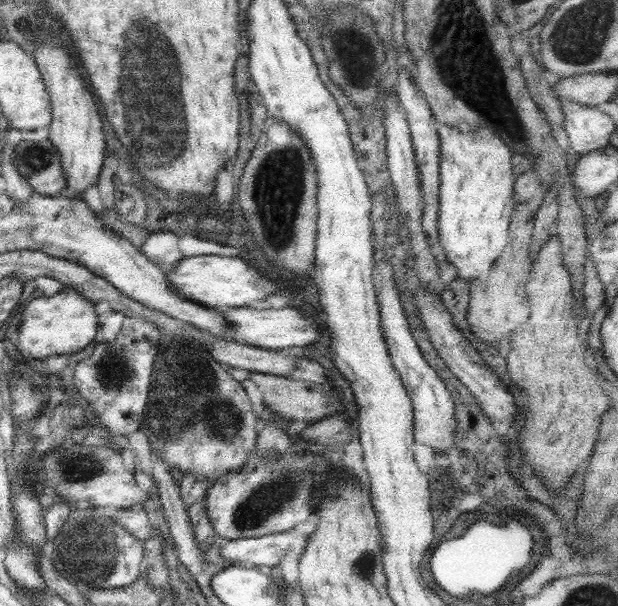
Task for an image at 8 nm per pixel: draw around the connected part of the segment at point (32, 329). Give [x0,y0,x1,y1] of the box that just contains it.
[15,287,97,359]

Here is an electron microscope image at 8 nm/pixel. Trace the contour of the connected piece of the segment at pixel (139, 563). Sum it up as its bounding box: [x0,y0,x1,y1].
[49,504,147,590]

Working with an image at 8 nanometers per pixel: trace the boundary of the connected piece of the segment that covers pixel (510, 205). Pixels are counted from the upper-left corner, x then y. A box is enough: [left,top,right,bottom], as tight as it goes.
[434,122,514,284]

